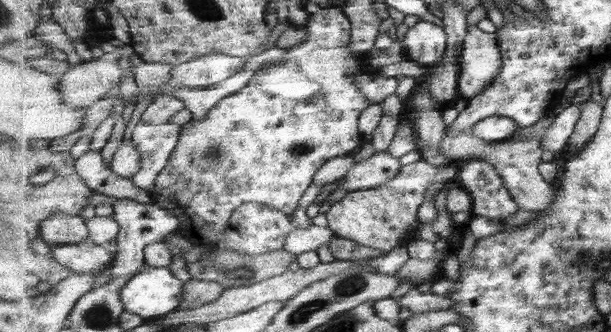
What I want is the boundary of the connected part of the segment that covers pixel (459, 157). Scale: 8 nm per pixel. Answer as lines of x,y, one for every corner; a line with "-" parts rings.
553,112
541,120
535,126
535,132
530,138
514,138
509,141
487,141
475,137
475,128
463,133
455,133
452,126
448,126
445,139
441,143
445,158
449,162
467,161
467,160
487,160
495,166
506,182
506,187
510,188
511,195
517,200
519,209
524,211
545,212
553,208
553,200
557,196
557,189
553,188
553,183
549,184
541,174
540,167
543,165
543,138
547,136
549,128
553,121
559,116
558,112

